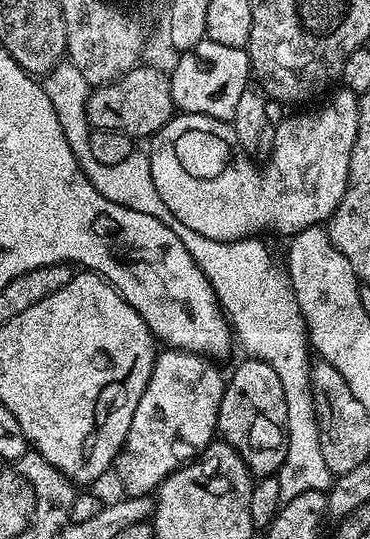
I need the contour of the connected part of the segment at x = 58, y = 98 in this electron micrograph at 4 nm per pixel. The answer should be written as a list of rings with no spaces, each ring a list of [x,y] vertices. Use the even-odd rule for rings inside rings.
[[[63,62],[55,66],[48,75],[44,77],[44,87],[48,96],[48,102],[52,104],[52,110],[56,112],[56,118],[60,120],[60,130],[64,130],[64,138],[68,138],[68,146],[72,146],[72,154],[76,154],[76,162],[82,167],[82,173],[108,198],[108,202],[116,202],[128,210],[140,210],[140,214],[152,214],[164,226],[173,230],[176,238],[186,247],[188,254],[194,263],[200,266],[202,273],[208,278],[212,290],[218,295],[218,302],[225,312],[227,320],[230,322],[233,335],[242,343],[242,348],[246,351],[247,357],[255,360],[268,362],[272,370],[280,378],[280,386],[284,386],[284,402],[288,406],[288,418],[286,419],[286,457],[277,470],[277,478],[280,482],[280,498],[283,502],[296,498],[296,494],[304,494],[302,484],[298,484],[298,476],[290,476],[294,472],[294,464],[324,464],[324,454],[320,454],[320,442],[318,441],[318,419],[314,416],[314,399],[310,393],[310,366],[311,357],[306,357],[306,348],[308,352],[308,337],[306,335],[306,321],[302,318],[302,311],[298,308],[298,303],[294,297],[294,292],[290,289],[290,281],[266,257],[265,248],[256,238],[247,238],[245,240],[213,240],[204,238],[204,234],[196,234],[196,230],[188,230],[168,206],[160,199],[160,194],[156,191],[156,182],[152,182],[152,166],[150,165],[149,155],[138,154],[133,157],[134,176],[130,176],[129,167],[126,164],[117,164],[116,166],[104,166],[104,162],[96,162],[92,158],[90,149],[91,126],[88,122],[86,113],[86,103],[92,91],[92,85],[76,70],[76,66],[69,62]]]

